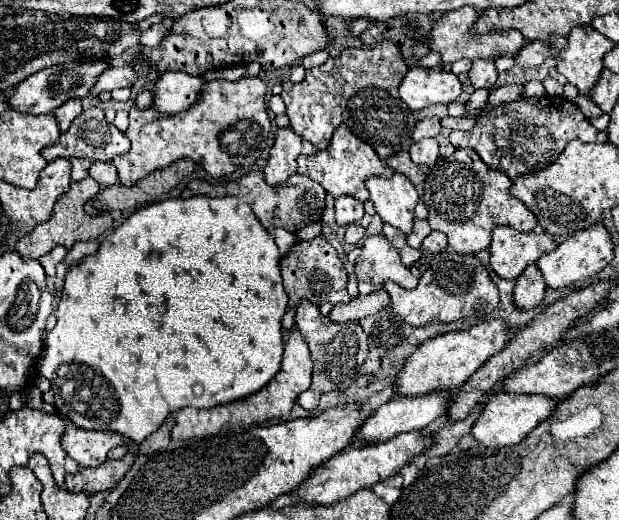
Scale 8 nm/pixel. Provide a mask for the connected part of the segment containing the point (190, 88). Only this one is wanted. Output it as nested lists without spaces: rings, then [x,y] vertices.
[[[167,72],[155,86],[153,108],[165,114],[187,110],[199,100],[205,84],[207,80],[201,76],[191,76],[187,72]]]

